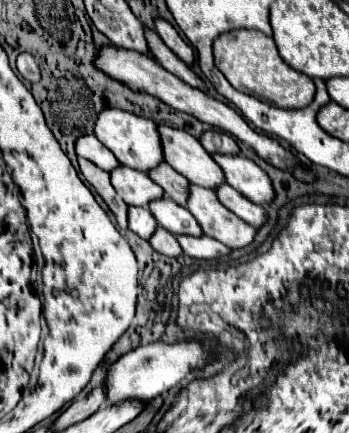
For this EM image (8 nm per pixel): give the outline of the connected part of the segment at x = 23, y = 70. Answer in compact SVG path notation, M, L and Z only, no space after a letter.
M20 53L20 55L18 55L18 61L16 61L16 67L18 67L20 75L22 75L26 81L30 81L30 83L38 83L38 81L40 81L40 67L38 67L38 63L34 61L32 55Z

